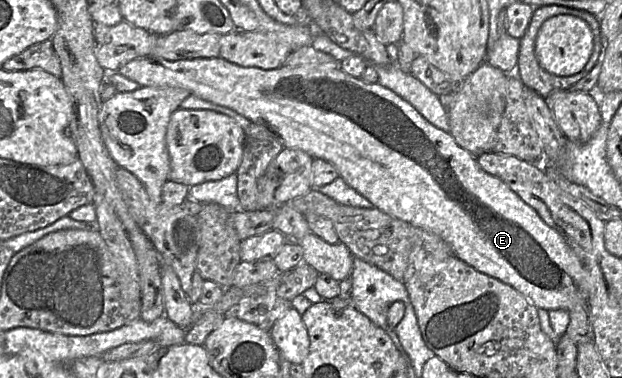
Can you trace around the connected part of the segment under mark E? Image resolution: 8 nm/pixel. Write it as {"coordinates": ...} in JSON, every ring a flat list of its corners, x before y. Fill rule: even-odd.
{"coordinates":[[143,57,132,60,117,70,117,73,137,82,141,87,174,87,188,90,192,95,216,105,230,108,253,123,261,124,271,130,280,140,283,148,298,149,309,154,313,159,323,159,332,164,338,174,351,188,371,202,373,207,413,226,422,228,441,237,451,247,453,254,475,270,510,285,536,308,547,311,563,309,568,311,580,299,586,299,586,282,588,273,581,260,567,244,563,236,548,226,538,213,526,204,501,179,486,173,476,161,476,157,460,147,449,132,440,130,424,119,407,101,392,90,377,83,366,83,361,78,355,78,345,73,340,67,327,68,320,66,281,66,272,70,258,67,242,67,223,58,185,59,168,61]]}

